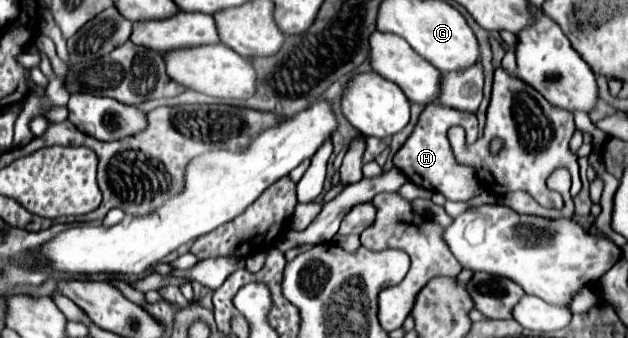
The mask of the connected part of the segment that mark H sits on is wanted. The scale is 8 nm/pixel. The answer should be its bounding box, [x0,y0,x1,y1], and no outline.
[394,103,482,201]

